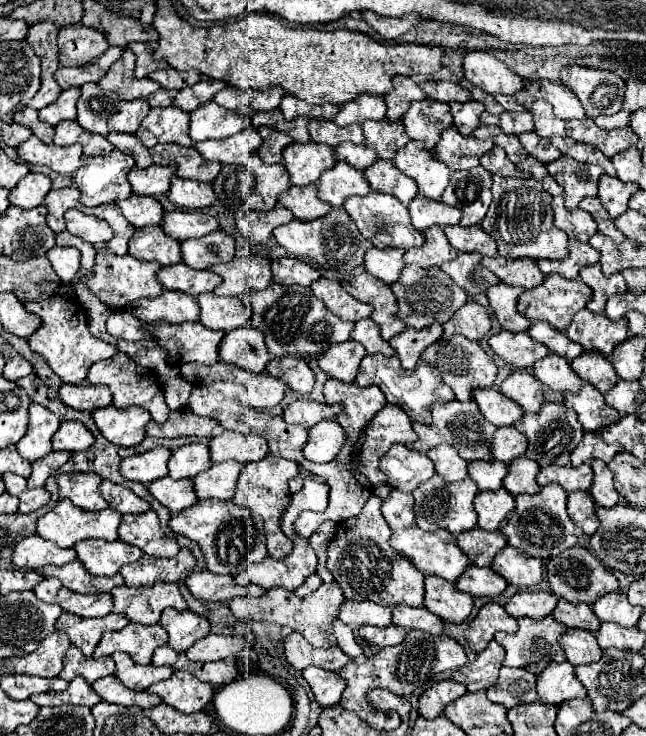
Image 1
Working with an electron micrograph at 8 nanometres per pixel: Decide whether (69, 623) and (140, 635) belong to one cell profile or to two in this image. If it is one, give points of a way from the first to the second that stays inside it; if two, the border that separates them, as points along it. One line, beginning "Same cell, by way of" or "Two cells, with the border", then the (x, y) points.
Two cells, with the border (92, 657), (97, 644), (99, 644), (105, 632), (123, 630), (130, 621)

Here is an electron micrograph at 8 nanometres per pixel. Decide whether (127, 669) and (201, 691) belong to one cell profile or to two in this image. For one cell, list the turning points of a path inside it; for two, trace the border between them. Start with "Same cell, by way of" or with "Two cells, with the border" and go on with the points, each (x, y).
Two cells, with the border (148, 691), (148, 689), (153, 684), (162, 682), (163, 680), (168, 680), (173, 675), (173, 672), (175, 672), (175, 670)

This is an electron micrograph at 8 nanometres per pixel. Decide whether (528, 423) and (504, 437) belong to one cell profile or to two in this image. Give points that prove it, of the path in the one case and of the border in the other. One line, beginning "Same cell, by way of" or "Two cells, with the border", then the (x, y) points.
Two cells, with the border (514, 425), (514, 427), (517, 428), (519, 432), (522, 432), (525, 436), (527, 436), (528, 448), (525, 455)

